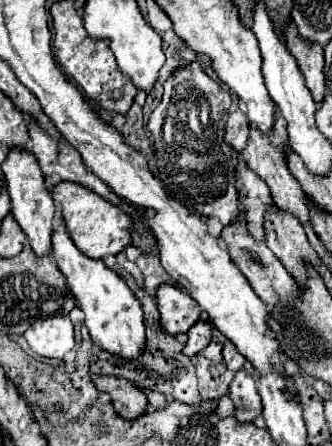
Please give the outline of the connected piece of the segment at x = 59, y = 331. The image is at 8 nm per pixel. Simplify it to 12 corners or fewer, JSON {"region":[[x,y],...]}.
{"region":[[70,318],[34,322],[24,338],[44,356],[62,360],[74,348]]}

